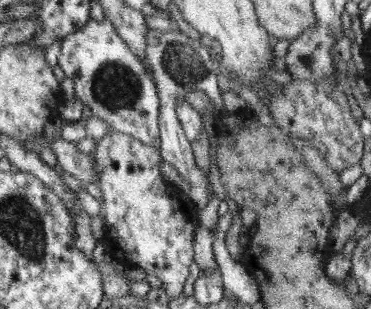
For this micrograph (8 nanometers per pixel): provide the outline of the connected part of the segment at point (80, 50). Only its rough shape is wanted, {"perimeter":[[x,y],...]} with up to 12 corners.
{"perimeter":[[106,16],[61,42],[75,98],[160,148],[159,96]]}

